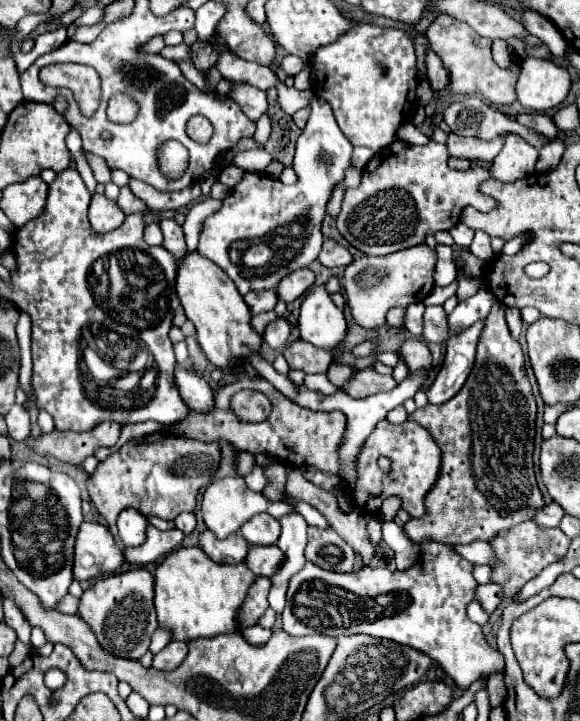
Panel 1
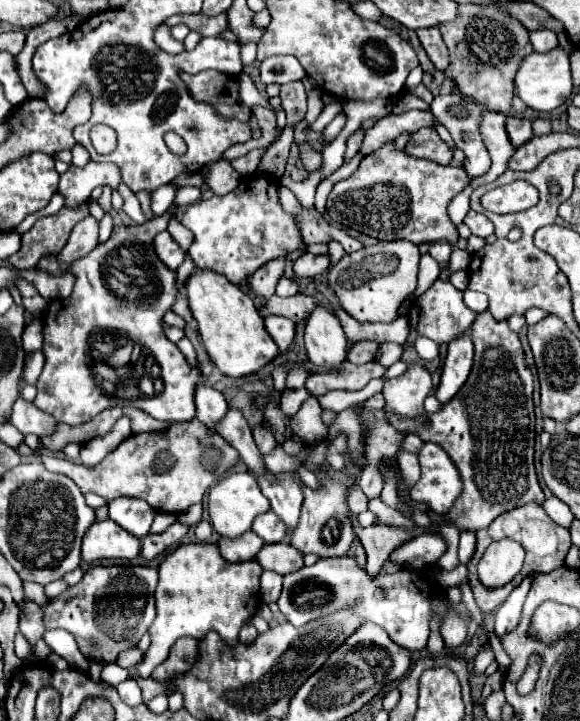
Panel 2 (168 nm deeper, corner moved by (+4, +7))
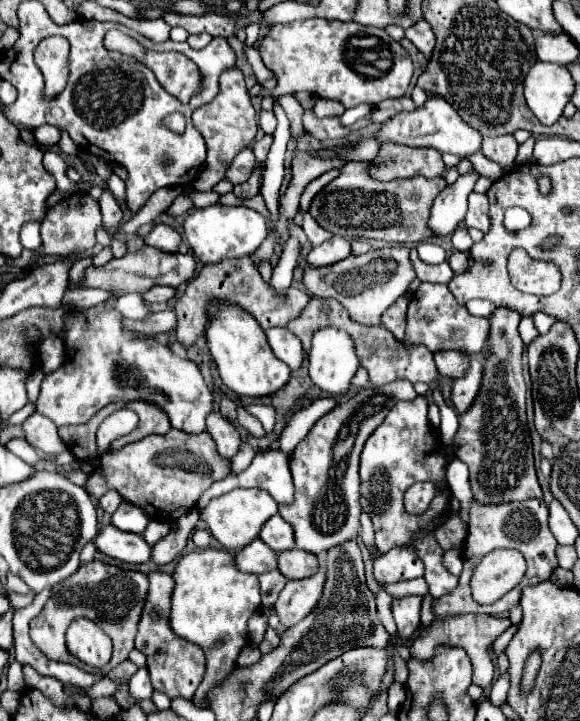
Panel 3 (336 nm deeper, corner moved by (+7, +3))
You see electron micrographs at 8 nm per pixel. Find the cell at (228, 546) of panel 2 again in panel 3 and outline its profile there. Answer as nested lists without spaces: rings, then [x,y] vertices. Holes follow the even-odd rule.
[[[260,538],[252,540],[246,548],[234,552],[234,564],[240,572],[262,574],[276,570],[276,552],[272,552]]]

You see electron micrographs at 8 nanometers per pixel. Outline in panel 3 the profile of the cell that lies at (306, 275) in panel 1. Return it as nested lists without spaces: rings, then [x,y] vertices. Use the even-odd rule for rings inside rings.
[[[334,236],[332,240],[320,244],[320,246],[314,246],[308,256],[306,256],[306,262],[314,268],[320,268],[320,266],[330,266],[334,262],[340,262],[342,258],[350,256],[350,244],[348,240],[340,238],[340,236]]]

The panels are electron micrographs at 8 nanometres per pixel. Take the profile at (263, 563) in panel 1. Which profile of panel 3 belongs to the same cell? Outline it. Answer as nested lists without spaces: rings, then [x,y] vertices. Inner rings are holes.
[[[292,548],[278,554],[278,570],[288,580],[300,580],[304,576],[312,576],[318,568],[318,558],[310,556],[310,552]]]

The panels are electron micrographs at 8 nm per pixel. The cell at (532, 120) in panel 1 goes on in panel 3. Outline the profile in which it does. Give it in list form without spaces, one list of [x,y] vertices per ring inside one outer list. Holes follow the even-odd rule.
[[[504,134],[498,138],[484,138],[482,140],[482,154],[488,160],[498,162],[504,168],[512,168],[514,166],[514,158],[518,152],[518,142],[512,134]]]

